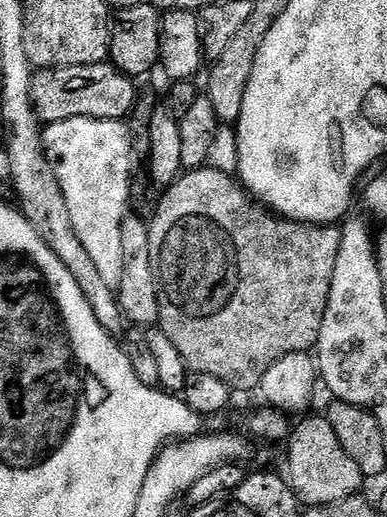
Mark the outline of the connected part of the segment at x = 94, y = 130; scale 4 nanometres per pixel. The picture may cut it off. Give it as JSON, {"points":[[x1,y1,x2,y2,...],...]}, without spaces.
{"points":[[96,116,62,118,57,122,48,128,48,155,56,165,58,179,68,185,68,206,80,221,82,241,100,270,100,278,109,288,118,290,126,269,122,228,131,211,130,187,134,184,134,144,130,132,122,120,101,120]]}

